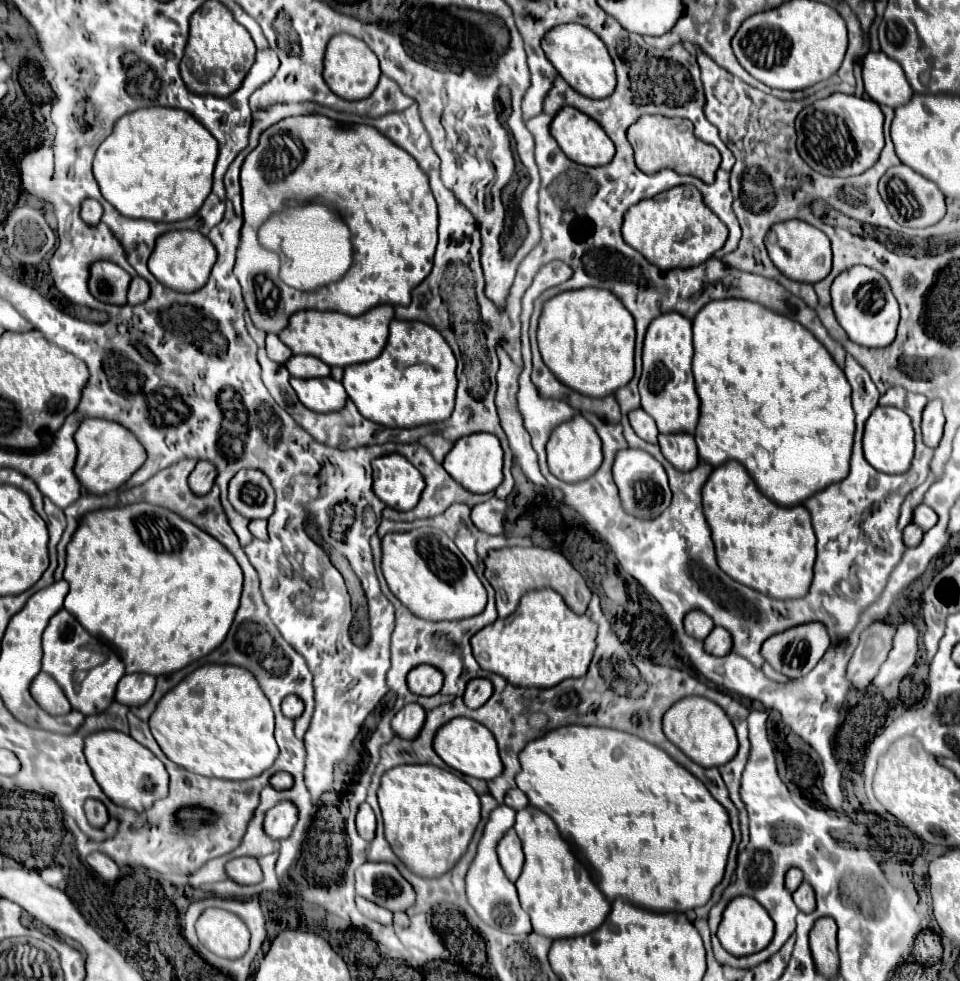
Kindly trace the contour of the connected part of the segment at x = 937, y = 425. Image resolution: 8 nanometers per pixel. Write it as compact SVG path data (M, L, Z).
M930 401L922 413L922 437L926 447L936 449L942 439L942 427L944 427L944 413L940 401Z

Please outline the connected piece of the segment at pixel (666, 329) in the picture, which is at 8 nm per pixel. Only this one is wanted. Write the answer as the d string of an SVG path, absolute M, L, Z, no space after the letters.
M658 315L646 331L642 349L642 377L640 395L642 409L656 421L660 433L694 433L700 413L700 399L696 395L692 377L692 321L684 315Z

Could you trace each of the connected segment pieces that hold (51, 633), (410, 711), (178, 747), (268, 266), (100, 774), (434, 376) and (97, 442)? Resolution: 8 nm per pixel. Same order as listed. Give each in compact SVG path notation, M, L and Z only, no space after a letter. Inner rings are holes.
M66 609L58 611L42 635L42 671L48 673L68 697L72 709L84 715L96 715L114 701L116 683L124 675L124 663L112 647L94 635L88 635L74 615Z
M410 703L406 707L402 707L394 719L392 719L392 729L396 735L404 737L404 739L412 739L418 735L418 731L422 729L426 719L426 711L422 709L422 705L418 703Z
M206 663L186 675L158 701L150 731L170 761L204 777L252 779L272 767L278 755L270 701L256 677L238 665Z
M318 113L282 119L260 135L258 147L244 159L240 183L244 227L236 259L236 277L242 285L244 303L252 323L266 333L280 333L290 315L302 309L340 311L354 317L384 303L408 305L412 289L420 285L422 279L432 271L432 259L438 243L438 209L428 185L428 177L422 173L410 153L394 145L386 135L380 135L380 131L370 125L340 125L334 119ZM308 203L320 203L328 207L348 225L352 233L352 267L344 279L328 287L320 287L320 291L292 291L292 287L284 285L278 277L280 257L260 245L258 229L270 215Z
M96 731L84 739L86 761L102 791L120 807L144 811L168 795L168 773L164 763L142 743L122 731Z
M392 319L384 351L368 361L348 365L342 385L358 411L384 427L418 427L452 415L456 397L456 357L444 337L422 321Z
M86 417L80 423L74 441L78 445L78 463L74 467L74 473L80 479L82 487L96 495L104 495L122 487L146 461L142 443L138 443L138 439L132 437L132 431L128 431L124 425L116 421Z

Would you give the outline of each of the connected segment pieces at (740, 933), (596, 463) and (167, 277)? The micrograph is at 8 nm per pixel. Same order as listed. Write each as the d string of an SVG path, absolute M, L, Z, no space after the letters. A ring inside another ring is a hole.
M744 895L726 905L716 935L728 953L752 955L772 941L774 921L756 899Z
M580 413L574 415L570 421L560 423L552 431L550 441L546 445L546 451L548 451L550 471L558 479L568 481L568 483L588 479L588 475L594 475L596 467L600 467L600 463L602 463L602 443L600 443L600 437L598 437L596 429Z
M184 229L184 231L168 231L156 241L156 247L148 261L148 269L162 285L174 291L190 293L206 285L214 263L216 263L216 249L210 243L210 239L200 231Z

